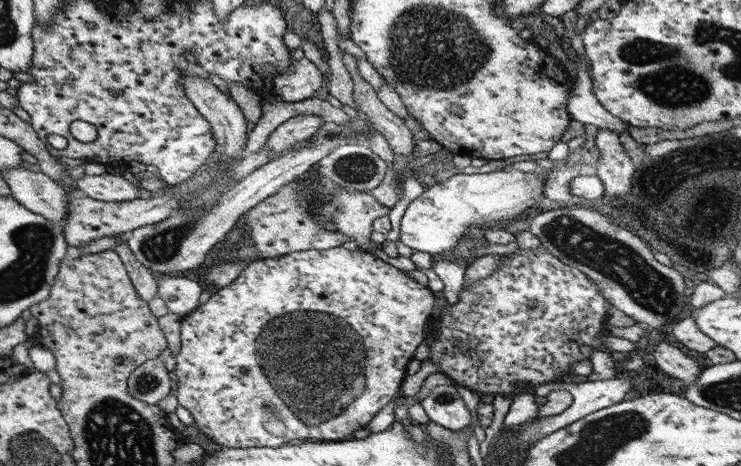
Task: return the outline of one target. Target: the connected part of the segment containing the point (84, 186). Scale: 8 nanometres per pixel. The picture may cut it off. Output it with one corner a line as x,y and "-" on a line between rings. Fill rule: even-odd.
103,173
101,175
84,174
76,181
79,192
102,202
122,202
134,200
140,189
120,175

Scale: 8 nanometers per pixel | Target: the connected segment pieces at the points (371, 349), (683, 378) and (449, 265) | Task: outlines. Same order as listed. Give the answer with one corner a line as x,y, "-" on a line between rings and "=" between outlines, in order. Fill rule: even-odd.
342,246
328,250
304,250
291,252
276,258
260,259
248,263
240,277
232,284
213,294
210,300
196,308
190,315
181,319
182,348
176,355
178,388
175,391
179,406
186,408
194,425
204,436
207,436
223,448
276,448
292,442
292,440
309,441
344,441
350,438
352,432
370,424
389,402
393,401
407,376
408,363
414,358
414,353
425,340
426,323
436,313
439,301
428,287
418,284
406,273
377,257
377,254
366,251
352,251
-
272,416
286,424
286,432
282,438
264,432
264,424
=
663,340
656,344
654,357
658,369
662,369
666,374
680,378
682,388
688,390
700,376
700,372
707,366
702,365
702,361
694,356
684,354
682,350
674,348
=
442,258
441,261
433,263
433,269
440,277
440,280
444,282
445,288
443,289
443,294
445,297
445,302
450,304
456,304
458,302
458,296
460,290
464,287
464,277
466,270
469,267
466,258
462,260
450,261

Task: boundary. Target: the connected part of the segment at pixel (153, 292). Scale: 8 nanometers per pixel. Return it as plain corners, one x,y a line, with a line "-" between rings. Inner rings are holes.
127,241
118,243
113,249
118,252
128,277
142,300
148,303
148,301
157,297
157,283
154,274
148,268
145,268
140,261
136,261
136,255
134,255
132,249
128,248

